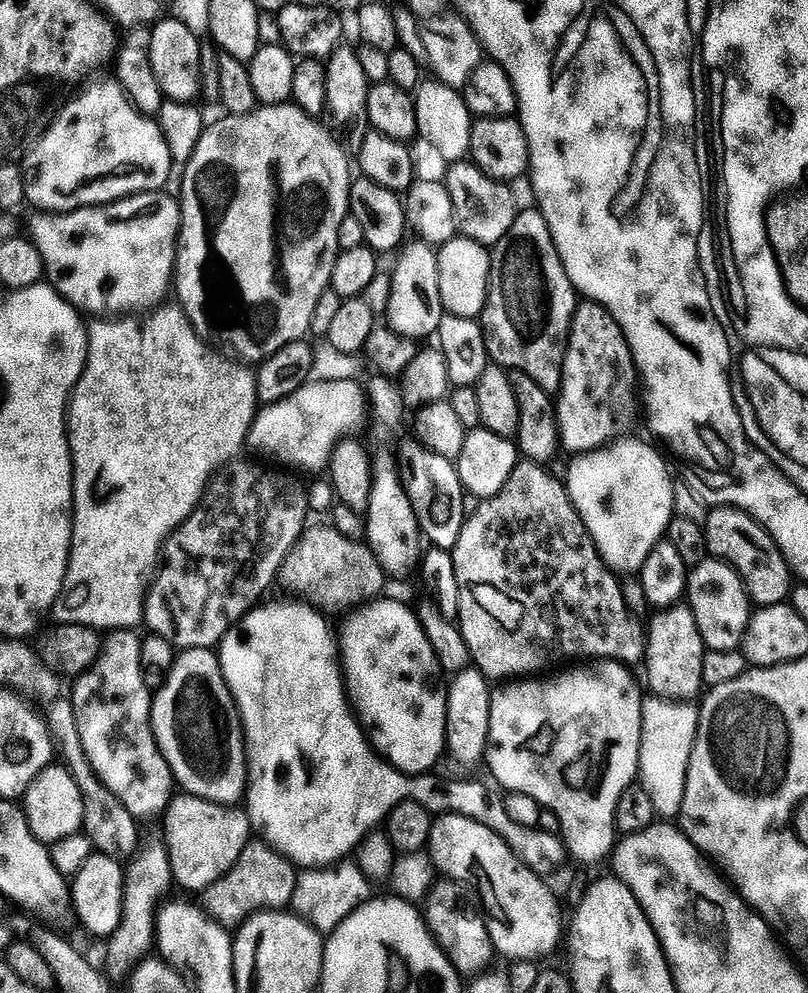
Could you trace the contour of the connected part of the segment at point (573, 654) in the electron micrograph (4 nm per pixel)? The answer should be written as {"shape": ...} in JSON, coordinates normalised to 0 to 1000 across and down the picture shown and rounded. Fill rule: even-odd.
{"shape":[[[645,462],[642,466],[640,466],[639,471],[631,477],[631,481],[626,485],[626,489],[621,489],[619,493],[610,499],[595,503],[593,505],[594,508],[589,513],[583,513],[582,519],[575,523],[574,529],[572,530],[572,534],[567,538],[567,544],[564,549],[559,553],[557,553],[559,557],[559,565],[562,566],[562,578],[567,582],[567,598],[569,599],[569,618],[567,621],[567,631],[569,637],[572,638],[572,642],[577,647],[577,651],[582,651],[582,659],[584,660],[585,670],[592,674],[593,677],[600,681],[605,687],[629,687],[635,683],[653,683],[660,679],[668,679],[673,672],[677,671],[678,668],[683,665],[683,660],[688,661],[699,661],[700,664],[708,665],[703,667],[713,667],[717,661],[733,661],[728,663],[741,663],[743,665],[760,665],[765,669],[770,669],[774,671],[783,671],[782,669],[791,670],[793,666],[797,664],[797,658],[800,656],[800,636],[795,631],[792,632],[792,628],[787,624],[782,624],[782,620],[777,617],[777,608],[772,605],[772,596],[767,593],[767,588],[761,579],[754,574],[752,570],[749,568],[748,564],[743,561],[743,556],[739,555],[736,548],[733,547],[733,544],[723,535],[723,527],[718,525],[718,519],[713,516],[713,512],[708,509],[708,504],[703,499],[702,490],[697,486],[693,487],[687,483],[686,480],[678,476],[679,472],[677,470],[670,469],[667,467],[658,467],[653,463]]]}

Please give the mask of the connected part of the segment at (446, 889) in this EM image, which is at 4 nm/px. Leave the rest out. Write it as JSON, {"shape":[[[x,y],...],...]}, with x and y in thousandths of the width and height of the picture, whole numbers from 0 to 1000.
{"shape":[[[553,884],[536,890],[535,899],[530,901],[524,911],[522,921],[530,938],[540,946],[540,952],[552,960],[554,968],[561,971],[571,984],[597,984],[610,974],[611,956],[606,941],[601,937],[601,926],[588,909],[572,901],[569,891],[561,890]]]}

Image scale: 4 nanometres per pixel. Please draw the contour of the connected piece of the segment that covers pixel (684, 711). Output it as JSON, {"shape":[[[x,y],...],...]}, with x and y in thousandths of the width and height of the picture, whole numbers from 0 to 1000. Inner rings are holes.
{"shape":[[[816,703],[798,704],[795,711],[795,743],[792,744],[792,776],[790,785],[804,800],[804,808],[809,808],[809,816],[813,823],[817,824],[840,823],[842,814],[847,811],[851,772],[854,771],[854,763],[859,755],[864,727],[866,726],[865,716],[856,712],[858,710],[851,707],[833,707]]]}

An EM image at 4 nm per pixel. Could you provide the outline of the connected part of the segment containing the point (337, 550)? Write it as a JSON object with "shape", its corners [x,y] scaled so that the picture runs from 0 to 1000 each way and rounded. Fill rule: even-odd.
{"shape":[[[412,530],[386,531],[377,531],[375,540],[347,569],[344,584],[351,587],[354,595],[373,600],[373,605],[402,617],[416,616],[420,612],[439,613],[474,597],[470,595],[478,587],[475,575],[454,551],[426,541]]]}

